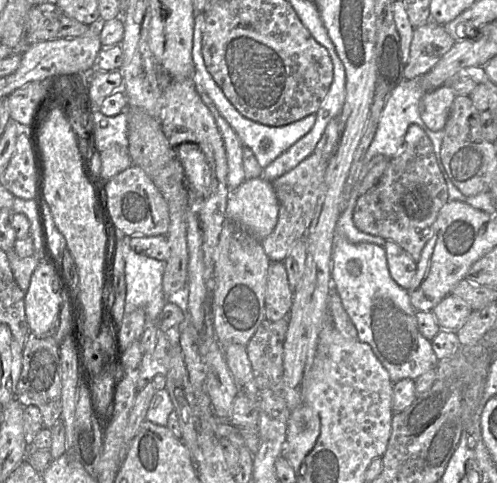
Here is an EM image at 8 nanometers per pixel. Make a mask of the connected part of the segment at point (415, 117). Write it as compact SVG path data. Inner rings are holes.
M413 79L413 80L403 80L398 86L396 86L388 95L386 100L386 105L383 108L381 113L377 130L373 137L371 144L369 145L365 157L364 157L364 165L369 163L373 157L376 155L383 155L387 159L391 159L398 155L401 151L403 144L405 142L405 136L410 126L417 125L419 126L430 139L434 153L436 156L438 167L441 171L441 174L446 182L448 197L449 200L461 201L466 204L468 202L465 201L465 195L463 195L452 183L450 178L448 177L445 168L441 159L441 145L444 138L444 129L439 131L430 130L423 120L421 119L419 112L419 104L422 96L426 93L423 85L421 83L421 79Z

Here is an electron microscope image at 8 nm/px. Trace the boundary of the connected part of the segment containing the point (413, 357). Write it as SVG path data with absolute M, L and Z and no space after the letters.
M344 236L334 239L332 253L333 287L356 327L358 340L368 344L394 383L402 379L416 380L435 369L438 358L431 341L418 330L416 311L409 293L391 277L385 248L375 243L351 243Z

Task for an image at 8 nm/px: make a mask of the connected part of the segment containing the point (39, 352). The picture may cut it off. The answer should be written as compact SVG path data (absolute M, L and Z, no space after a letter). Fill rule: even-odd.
M29 333L23 349L22 371L15 389L14 400L24 407L35 406L39 409L43 428L51 428L61 421L61 361L60 346L53 337L37 337Z

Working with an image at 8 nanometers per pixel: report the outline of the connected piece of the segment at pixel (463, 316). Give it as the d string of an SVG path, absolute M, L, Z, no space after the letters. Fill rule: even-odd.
M448 295L431 311L441 330L457 331L472 312L472 308L458 296Z

